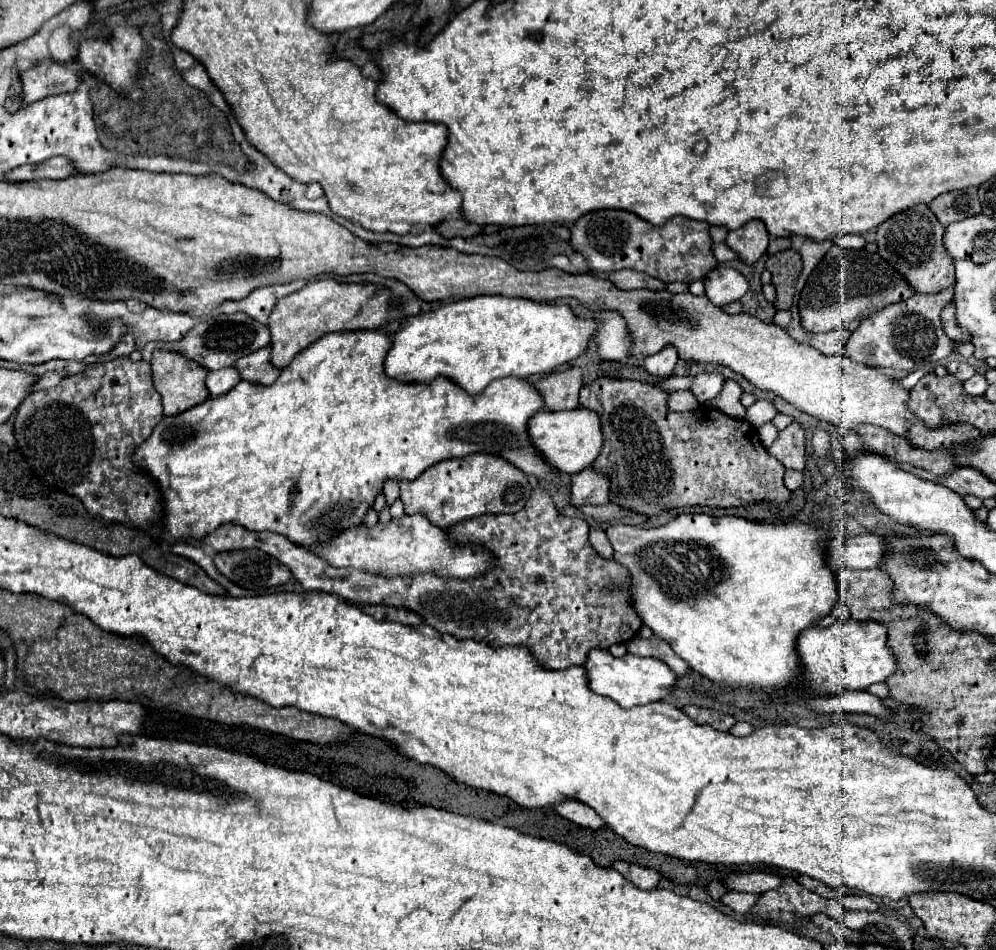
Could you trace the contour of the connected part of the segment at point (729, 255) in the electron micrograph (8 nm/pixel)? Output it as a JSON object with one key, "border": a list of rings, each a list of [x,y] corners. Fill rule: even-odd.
{"border":[[[714,244],[714,246],[712,246],[712,252],[714,252],[714,256],[716,256],[718,262],[736,260],[736,254],[734,254],[726,244]]]}

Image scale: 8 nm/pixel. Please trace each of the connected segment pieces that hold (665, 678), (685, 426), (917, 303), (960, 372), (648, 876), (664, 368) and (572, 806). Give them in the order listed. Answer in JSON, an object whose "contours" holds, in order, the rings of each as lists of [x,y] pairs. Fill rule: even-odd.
{"contours":[[[[594,648],[588,652],[584,668],[588,676],[588,688],[600,696],[612,698],[622,708],[632,708],[636,704],[650,704],[662,700],[676,686],[676,674],[672,674],[672,670],[664,666],[664,662],[652,658],[640,658],[634,654],[614,658],[608,650]]],[[[598,378],[580,390],[580,406],[596,412],[602,422],[604,446],[592,468],[610,478],[610,502],[638,514],[654,516],[662,510],[688,506],[728,508],[752,502],[782,506],[790,500],[790,490],[782,482],[786,468],[766,452],[754,426],[708,406],[700,406],[694,412],[672,412],[666,406],[666,398],[666,392],[646,382],[618,378]]],[[[952,288],[940,294],[914,294],[904,302],[890,304],[884,310],[872,314],[860,324],[846,348],[844,354],[856,362],[878,368],[898,368],[898,370],[916,370],[932,362],[940,362],[954,352],[952,340],[944,334],[940,324],[940,310],[952,300]]],[[[954,360],[954,362],[948,362],[948,374],[952,374],[954,378],[958,378],[960,382],[966,382],[970,376],[976,374],[974,366],[968,364],[966,360]]],[[[624,860],[614,862],[610,868],[616,870],[616,872],[620,872],[626,880],[630,880],[634,886],[638,886],[642,890],[656,888],[656,884],[660,880],[660,874],[654,868],[644,868],[644,866],[638,866],[638,864],[624,862]]],[[[670,346],[664,348],[660,354],[652,354],[644,358],[644,370],[652,376],[672,376],[672,370],[676,366],[678,358],[676,358],[676,350],[672,350]]],[[[566,800],[562,802],[560,806],[554,806],[554,810],[564,816],[566,820],[578,824],[578,826],[584,826],[584,828],[592,828],[592,830],[598,830],[598,828],[604,828],[606,822],[586,804],[582,802],[576,802],[576,800]]]]}

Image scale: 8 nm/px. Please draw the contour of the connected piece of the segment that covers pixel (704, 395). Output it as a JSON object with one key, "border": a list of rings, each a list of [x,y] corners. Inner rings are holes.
{"border":[[[700,374],[694,378],[690,392],[704,404],[704,402],[716,398],[718,392],[722,390],[722,386],[724,386],[724,378],[720,374]]]}

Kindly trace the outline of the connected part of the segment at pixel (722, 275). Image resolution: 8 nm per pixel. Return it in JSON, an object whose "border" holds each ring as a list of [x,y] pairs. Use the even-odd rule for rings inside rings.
{"border":[[[722,266],[722,268],[714,268],[706,278],[706,296],[712,304],[716,306],[726,306],[730,302],[740,300],[746,292],[748,292],[748,282],[746,278],[736,272],[734,268]]]}

